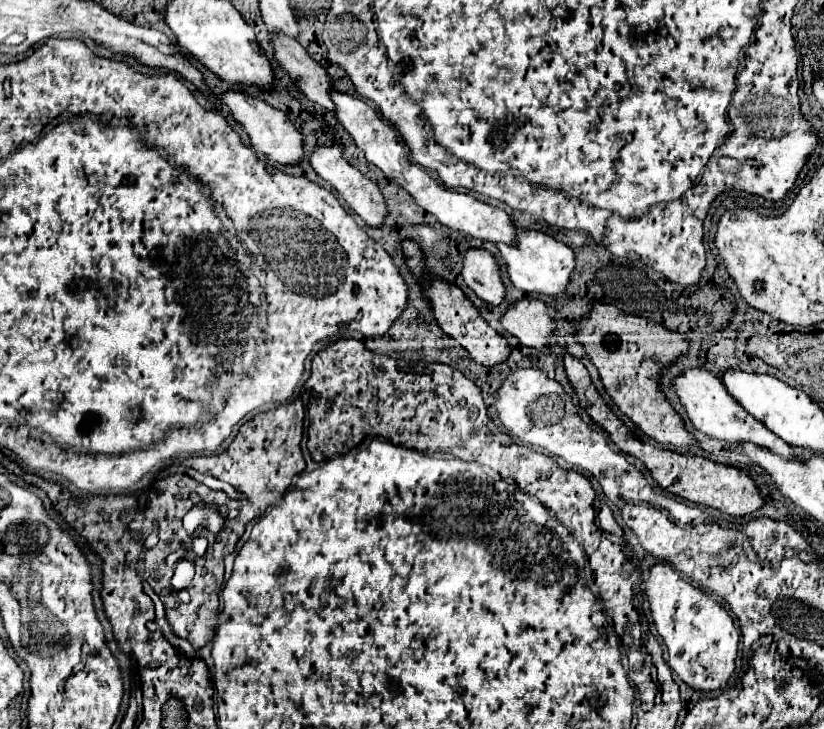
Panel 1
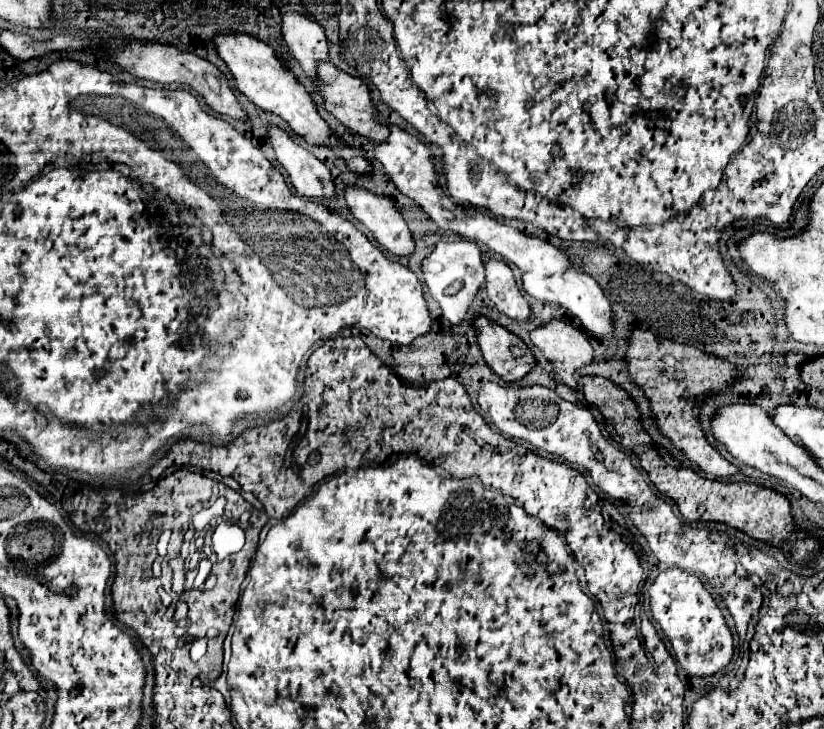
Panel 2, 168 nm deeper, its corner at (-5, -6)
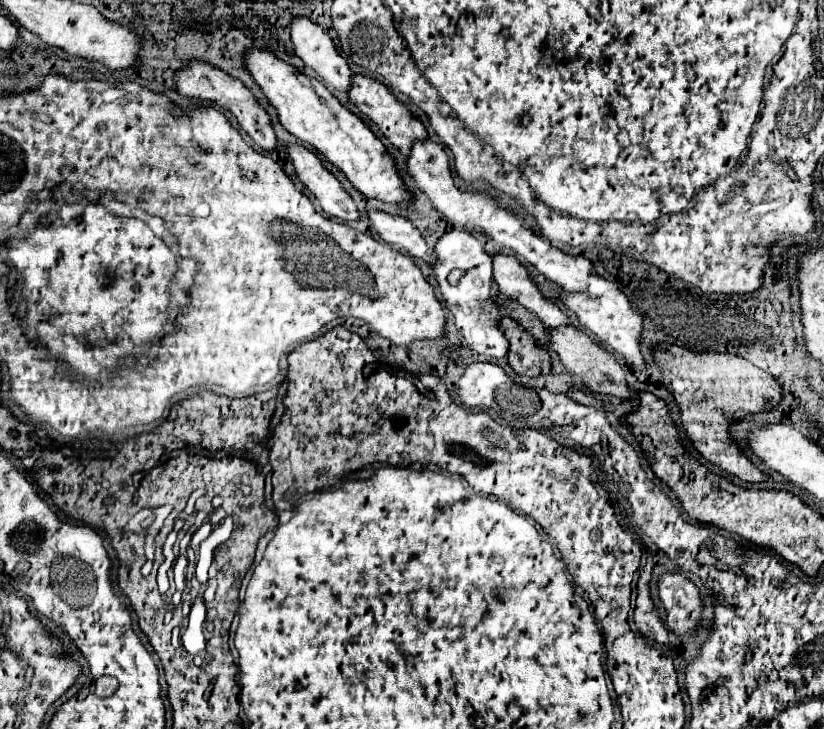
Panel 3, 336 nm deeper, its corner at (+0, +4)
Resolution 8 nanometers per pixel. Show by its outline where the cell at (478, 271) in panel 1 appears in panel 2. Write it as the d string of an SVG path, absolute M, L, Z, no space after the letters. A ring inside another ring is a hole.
M501 260L485 262L485 292L499 312L513 320L527 320L531 308L519 292L511 268Z

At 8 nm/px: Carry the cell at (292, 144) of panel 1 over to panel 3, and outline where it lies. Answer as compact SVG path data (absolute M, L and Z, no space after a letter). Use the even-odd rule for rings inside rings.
M290 146L288 154L296 166L298 178L318 198L318 204L328 216L334 216L340 220L362 218L352 196L340 186L338 178L322 164L322 160L314 152L302 146Z

